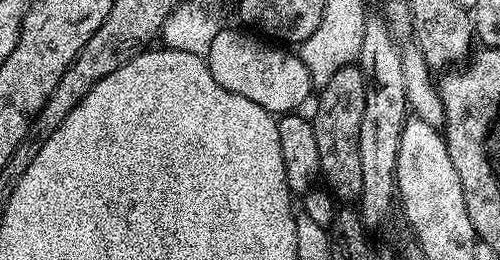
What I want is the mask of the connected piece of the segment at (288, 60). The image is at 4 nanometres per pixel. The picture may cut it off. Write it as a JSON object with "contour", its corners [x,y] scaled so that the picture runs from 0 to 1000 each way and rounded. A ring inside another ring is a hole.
{"contour":[[[450,96],[432,131],[430,158],[422,158],[414,215],[422,296],[430,296],[430,312],[438,312],[446,342],[478,358],[478,373],[494,373],[494,388],[510,388],[510,404],[536,427],[586,435],[602,419],[598,412],[618,381],[618,346],[626,350],[630,331],[600,208],[586,200],[584,212],[582,200],[568,196],[578,192],[568,177],[548,173],[496,115],[480,115],[472,119],[462,96]]]}

